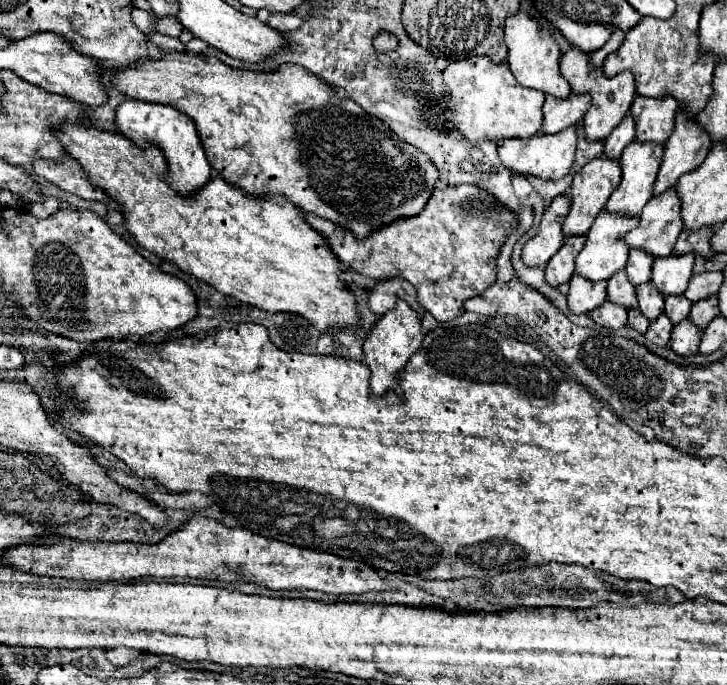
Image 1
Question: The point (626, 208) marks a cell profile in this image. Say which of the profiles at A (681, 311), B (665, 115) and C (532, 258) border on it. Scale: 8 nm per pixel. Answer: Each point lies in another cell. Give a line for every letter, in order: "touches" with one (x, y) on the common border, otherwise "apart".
A: apart
B: touches (649, 141)
C: apart

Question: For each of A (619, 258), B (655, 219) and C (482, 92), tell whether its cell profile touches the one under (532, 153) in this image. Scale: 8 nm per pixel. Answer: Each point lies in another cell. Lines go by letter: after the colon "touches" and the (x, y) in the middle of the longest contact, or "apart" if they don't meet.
A: apart
B: apart
C: touches (518, 138)

